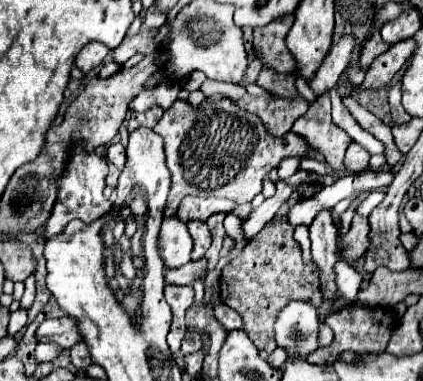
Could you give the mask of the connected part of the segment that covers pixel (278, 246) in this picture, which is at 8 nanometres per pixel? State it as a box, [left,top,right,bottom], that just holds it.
[219,174,323,354]

